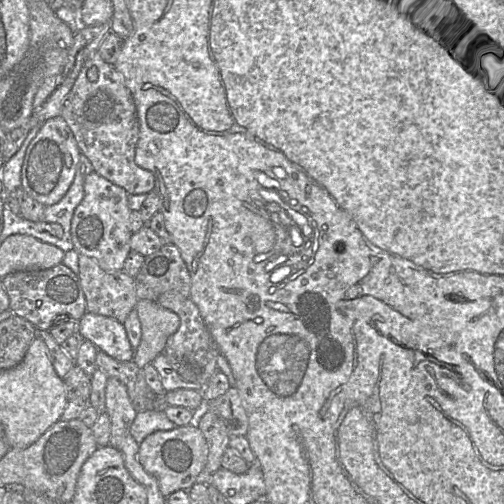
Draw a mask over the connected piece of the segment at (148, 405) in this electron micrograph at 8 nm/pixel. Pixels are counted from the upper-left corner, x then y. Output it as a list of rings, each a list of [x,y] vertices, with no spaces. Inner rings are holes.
[[[101,350],[96,354],[96,366],[107,377],[117,378],[124,384],[128,397],[136,412],[154,409],[156,395],[147,385],[143,369],[133,361],[119,362]]]

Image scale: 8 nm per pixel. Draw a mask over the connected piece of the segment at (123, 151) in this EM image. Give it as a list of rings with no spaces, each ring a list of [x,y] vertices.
[[[96,52],[86,61],[70,93],[61,116],[71,129],[78,148],[91,162],[94,171],[129,194],[148,194],[154,190],[154,174],[135,163],[139,121],[134,100],[123,77]]]

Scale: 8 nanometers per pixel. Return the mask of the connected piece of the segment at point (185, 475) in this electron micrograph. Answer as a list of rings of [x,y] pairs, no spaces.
[[[176,426],[146,436],[139,444],[137,459],[145,471],[155,477],[160,493],[166,498],[178,490],[188,491],[198,481],[207,461],[207,443],[197,426]]]

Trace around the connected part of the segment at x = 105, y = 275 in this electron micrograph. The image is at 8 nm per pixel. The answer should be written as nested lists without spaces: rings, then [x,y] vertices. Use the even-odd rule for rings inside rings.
[[[83,254],[79,255],[78,267],[78,278],[85,296],[86,312],[114,318],[123,323],[139,300],[135,290],[135,279],[124,270],[105,271],[94,259]]]

